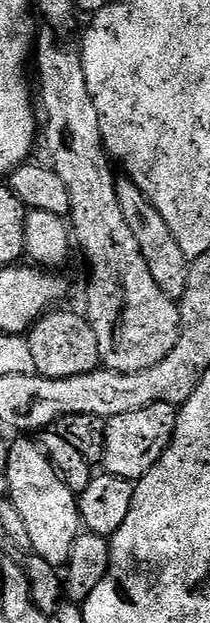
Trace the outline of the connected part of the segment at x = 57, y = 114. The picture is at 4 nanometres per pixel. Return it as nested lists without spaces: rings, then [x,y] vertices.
[[[49,41],[40,45],[41,42],[35,49],[35,69],[37,65],[41,86],[36,86],[35,93],[39,98],[39,113],[43,118],[43,145],[45,141],[49,157],[53,160],[50,161],[51,168],[67,187],[68,220],[75,230],[75,245],[81,248],[89,264],[89,294],[85,297],[89,304],[87,320],[91,331],[95,331],[95,340],[99,342],[102,366],[120,373],[134,373],[155,367],[155,363],[171,355],[181,334],[178,302],[159,291],[159,283],[155,283],[147,267],[147,259],[143,259],[143,251],[139,251],[139,242],[131,232],[131,227],[127,227],[127,219],[123,219],[123,207],[119,207],[117,194],[118,178],[113,177],[115,165],[105,149],[105,140],[99,127],[99,111],[95,111],[93,96],[91,91],[87,91],[87,75],[83,75],[80,52],[76,48],[68,49],[65,45],[52,45]]]

